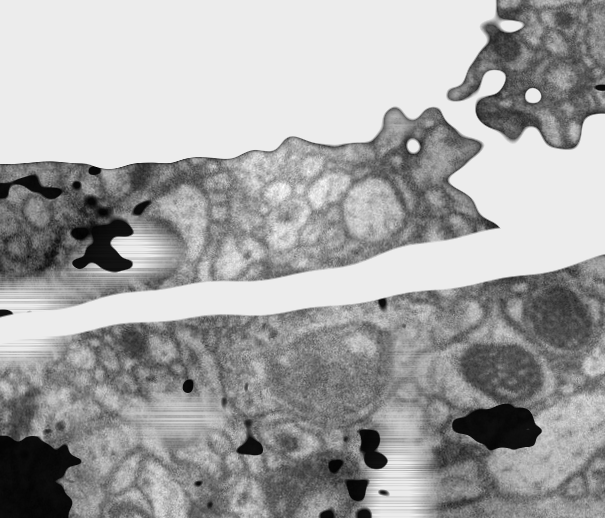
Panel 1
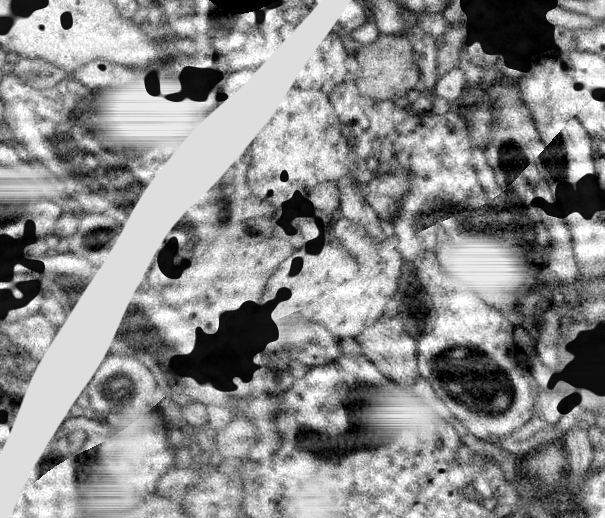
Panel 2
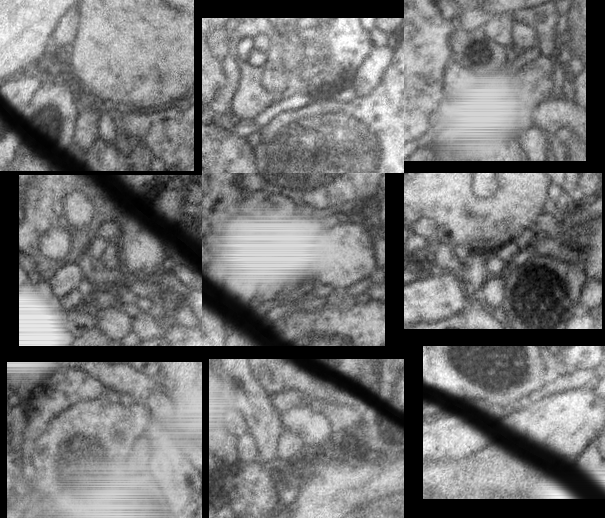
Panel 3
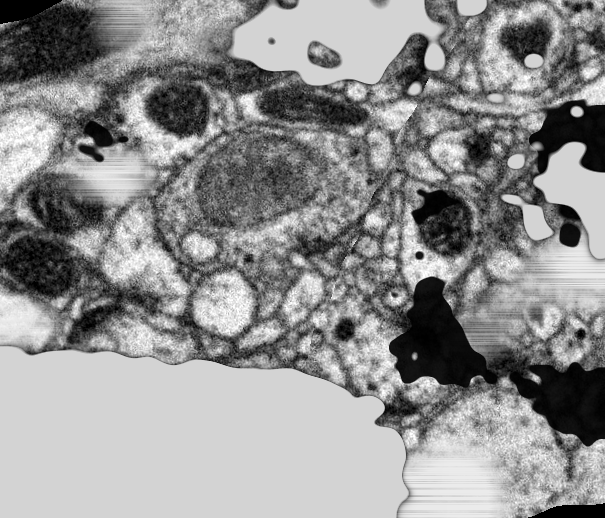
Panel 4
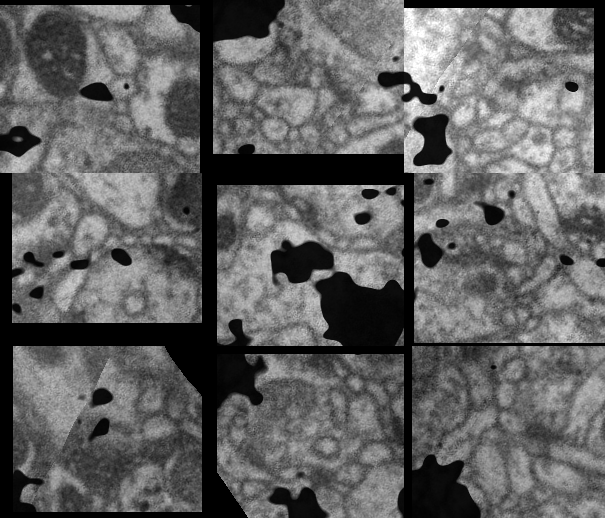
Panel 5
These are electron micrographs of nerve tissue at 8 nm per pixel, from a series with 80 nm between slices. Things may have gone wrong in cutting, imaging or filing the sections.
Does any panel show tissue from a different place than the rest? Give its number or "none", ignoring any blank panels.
2

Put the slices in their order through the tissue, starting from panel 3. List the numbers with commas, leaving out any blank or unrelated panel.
3, 1, 5, 4

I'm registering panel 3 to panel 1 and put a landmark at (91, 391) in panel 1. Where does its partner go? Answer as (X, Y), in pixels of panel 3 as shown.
(107, 373)

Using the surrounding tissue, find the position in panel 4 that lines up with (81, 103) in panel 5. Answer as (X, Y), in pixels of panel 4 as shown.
(131, 204)

